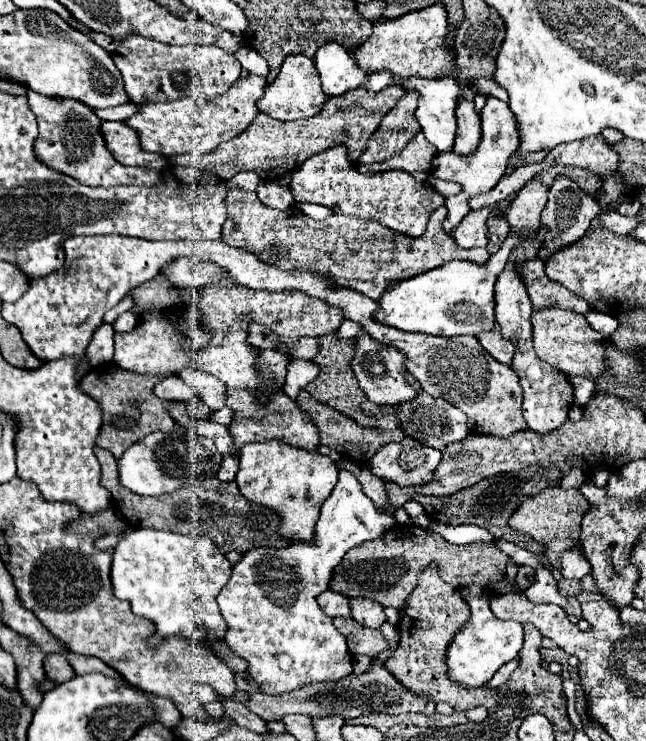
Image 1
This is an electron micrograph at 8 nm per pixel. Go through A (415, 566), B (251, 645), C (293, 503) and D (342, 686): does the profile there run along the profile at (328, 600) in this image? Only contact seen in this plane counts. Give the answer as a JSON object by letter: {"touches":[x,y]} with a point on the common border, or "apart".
{"A":{"touches":[338,592]},"B":{"touches":[320,606]},"C":"apart","D":"apart"}

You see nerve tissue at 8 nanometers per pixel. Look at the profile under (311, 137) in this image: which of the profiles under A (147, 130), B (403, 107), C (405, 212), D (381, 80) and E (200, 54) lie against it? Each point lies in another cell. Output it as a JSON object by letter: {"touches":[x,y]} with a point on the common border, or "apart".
{"A":{"touches":[218,144]},"B":{"touches":[370,137]},"C":{"touches":[324,151]},"D":{"touches":[371,90]},"E":"apart"}

